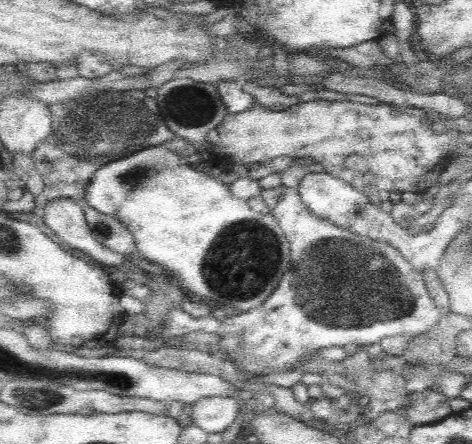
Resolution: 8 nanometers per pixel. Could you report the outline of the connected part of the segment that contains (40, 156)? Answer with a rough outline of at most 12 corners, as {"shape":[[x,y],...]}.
{"shape":[[143,90],[53,104],[30,154],[55,198],[85,204],[113,158],[173,139]]}

